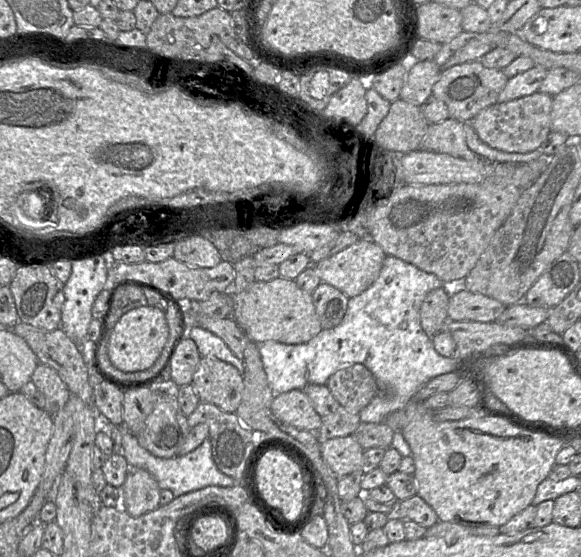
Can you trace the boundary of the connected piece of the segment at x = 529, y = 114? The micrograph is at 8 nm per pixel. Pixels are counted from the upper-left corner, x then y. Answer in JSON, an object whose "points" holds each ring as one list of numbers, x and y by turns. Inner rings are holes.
{"points":[[537,91,508,102,492,104,481,110,470,123,478,137,490,147,509,153,529,153,536,150,551,132,552,100,552,96]]}

